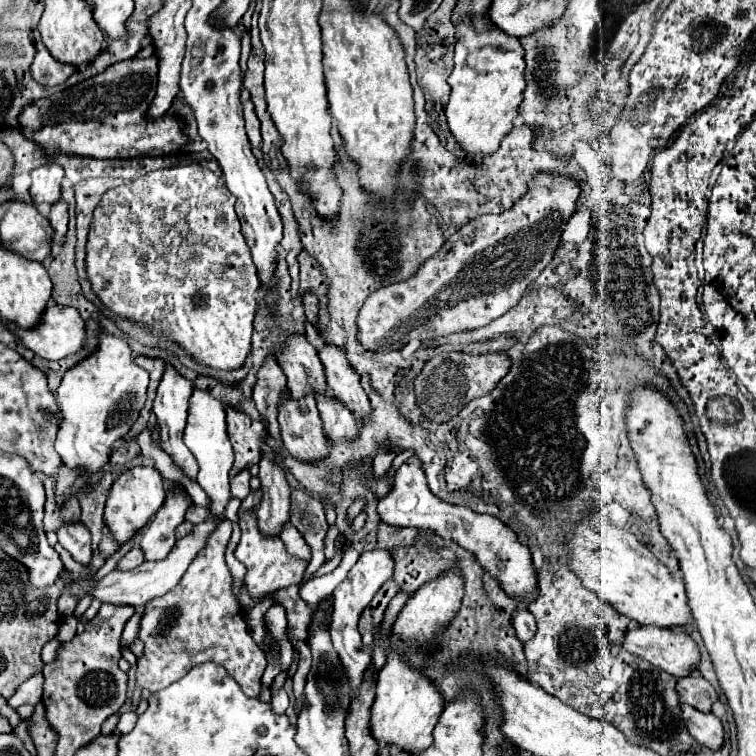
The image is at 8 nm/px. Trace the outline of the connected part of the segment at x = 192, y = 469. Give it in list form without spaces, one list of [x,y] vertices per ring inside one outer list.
[[[165,367],[165,375],[159,383],[157,389],[157,397],[153,401],[153,413],[157,415],[157,425],[159,425],[159,439],[161,439],[161,449],[173,459],[173,463],[191,479],[197,479],[197,461],[191,455],[191,451],[185,447],[183,443],[183,431],[185,431],[185,421],[187,421],[187,407],[189,407],[189,397],[193,393],[191,381],[183,379],[181,375],[177,375],[171,367]]]

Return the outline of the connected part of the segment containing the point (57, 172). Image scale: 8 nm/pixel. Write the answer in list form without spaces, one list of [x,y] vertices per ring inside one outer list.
[[[47,163],[39,169],[31,171],[31,197],[35,205],[47,203],[55,205],[55,201],[61,201],[61,181],[63,181],[63,169],[57,163]]]

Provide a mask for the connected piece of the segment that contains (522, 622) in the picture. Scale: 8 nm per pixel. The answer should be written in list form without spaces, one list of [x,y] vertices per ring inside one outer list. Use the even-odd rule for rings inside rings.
[[[519,609],[519,613],[513,617],[513,627],[515,627],[517,639],[521,643],[527,643],[535,635],[535,617],[527,609]]]

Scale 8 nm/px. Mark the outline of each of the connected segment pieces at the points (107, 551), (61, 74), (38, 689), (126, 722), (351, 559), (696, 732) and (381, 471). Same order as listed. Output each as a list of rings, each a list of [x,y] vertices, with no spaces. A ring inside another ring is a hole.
[[[103,529],[103,539],[101,539],[99,549],[101,549],[101,553],[103,553],[105,557],[109,557],[113,551],[117,551],[117,543],[113,541],[113,537],[109,535],[109,531],[107,531],[107,529]]]
[[[47,49],[39,51],[33,59],[33,65],[31,65],[31,73],[33,77],[43,83],[43,85],[59,85],[63,83],[71,73],[75,71],[73,65],[63,65],[61,61],[55,61]]]
[[[35,673],[35,677],[27,679],[27,681],[15,691],[15,695],[9,699],[9,705],[19,707],[19,705],[25,705],[25,703],[31,703],[31,705],[39,703],[41,697],[43,697],[43,683],[45,683],[43,673]]]
[[[127,711],[127,713],[123,713],[121,717],[119,717],[119,723],[117,723],[117,727],[115,727],[115,735],[117,737],[121,737],[121,735],[127,735],[133,727],[135,727],[135,721],[137,721],[137,715],[133,713],[133,711]]]
[[[353,547],[349,551],[345,551],[343,561],[339,563],[339,567],[333,573],[327,573],[323,577],[315,577],[309,583],[305,583],[301,587],[301,597],[315,607],[323,597],[329,597],[333,593],[333,589],[345,579],[345,575],[349,573],[349,569],[353,567],[353,563],[359,559],[359,551],[355,551]]]
[[[687,703],[679,705],[691,737],[709,749],[719,749],[723,745],[723,727],[719,717],[715,717],[713,713],[699,713]]]
[[[386,445],[381,447],[381,451],[379,451],[372,462],[376,478],[382,477],[388,471],[397,455],[398,453],[395,453],[395,451],[389,451]]]

